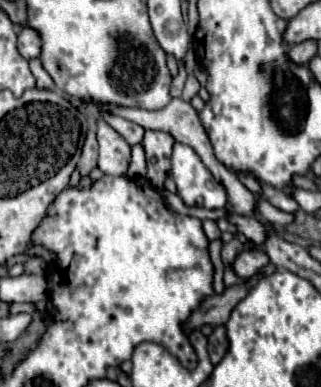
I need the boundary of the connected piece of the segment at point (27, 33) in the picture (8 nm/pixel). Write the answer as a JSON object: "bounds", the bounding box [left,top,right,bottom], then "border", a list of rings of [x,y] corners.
{"bounds":[18,26,42,60],"border":[[[24,26],[24,30],[18,34],[18,50],[20,50],[20,54],[26,60],[32,60],[32,58],[40,56],[40,48],[42,48],[42,40],[38,38],[38,34],[34,34],[34,30]]]}

